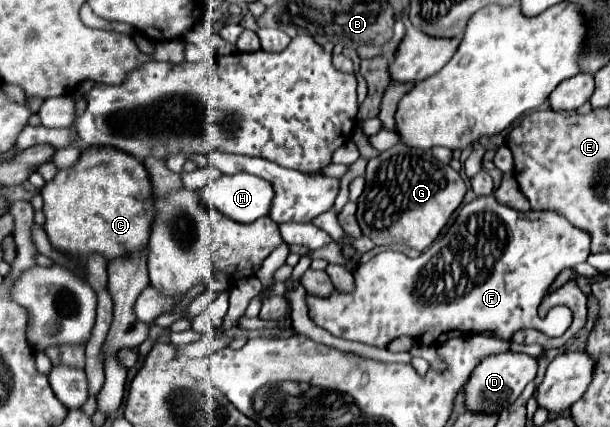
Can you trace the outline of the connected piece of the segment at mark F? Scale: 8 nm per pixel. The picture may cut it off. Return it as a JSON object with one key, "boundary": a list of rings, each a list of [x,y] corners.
{"boundary":[[[476,197],[474,201],[466,203],[454,223],[450,225],[450,229],[446,231],[444,237],[436,239],[428,251],[424,249],[424,253],[416,259],[410,259],[398,251],[382,251],[378,253],[376,257],[372,257],[368,263],[364,265],[358,265],[358,269],[354,271],[354,291],[348,291],[348,293],[340,293],[338,289],[332,291],[330,297],[318,297],[318,295],[312,295],[306,291],[306,305],[308,305],[308,311],[310,311],[310,319],[330,331],[332,335],[336,337],[342,337],[342,339],[350,339],[350,341],[360,341],[360,343],[366,343],[366,345],[374,345],[374,347],[388,347],[390,341],[394,341],[396,337],[402,337],[402,335],[408,335],[412,339],[416,339],[418,343],[422,345],[442,345],[448,337],[464,337],[464,335],[476,335],[476,333],[492,333],[496,339],[512,339],[512,335],[520,329],[537,329],[550,337],[556,337],[562,335],[572,322],[572,312],[566,306],[556,306],[551,309],[544,317],[538,317],[538,305],[542,301],[542,297],[546,295],[546,291],[550,289],[550,285],[556,281],[556,277],[564,271],[564,269],[572,269],[576,267],[578,263],[586,261],[590,253],[590,237],[586,231],[570,225],[564,217],[560,217],[558,213],[552,213],[552,211],[530,211],[530,213],[518,213],[502,203],[498,203],[494,197]]]}

